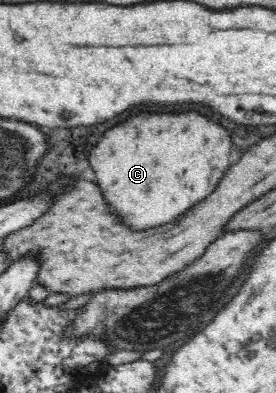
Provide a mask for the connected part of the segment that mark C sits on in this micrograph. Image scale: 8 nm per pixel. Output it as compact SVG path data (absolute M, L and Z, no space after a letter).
M139 113L125 123L109 129L97 147L91 149L89 163L95 173L95 183L103 193L111 211L133 231L147 231L167 225L181 217L187 209L213 193L219 179L229 167L231 137L211 119L191 113Z

